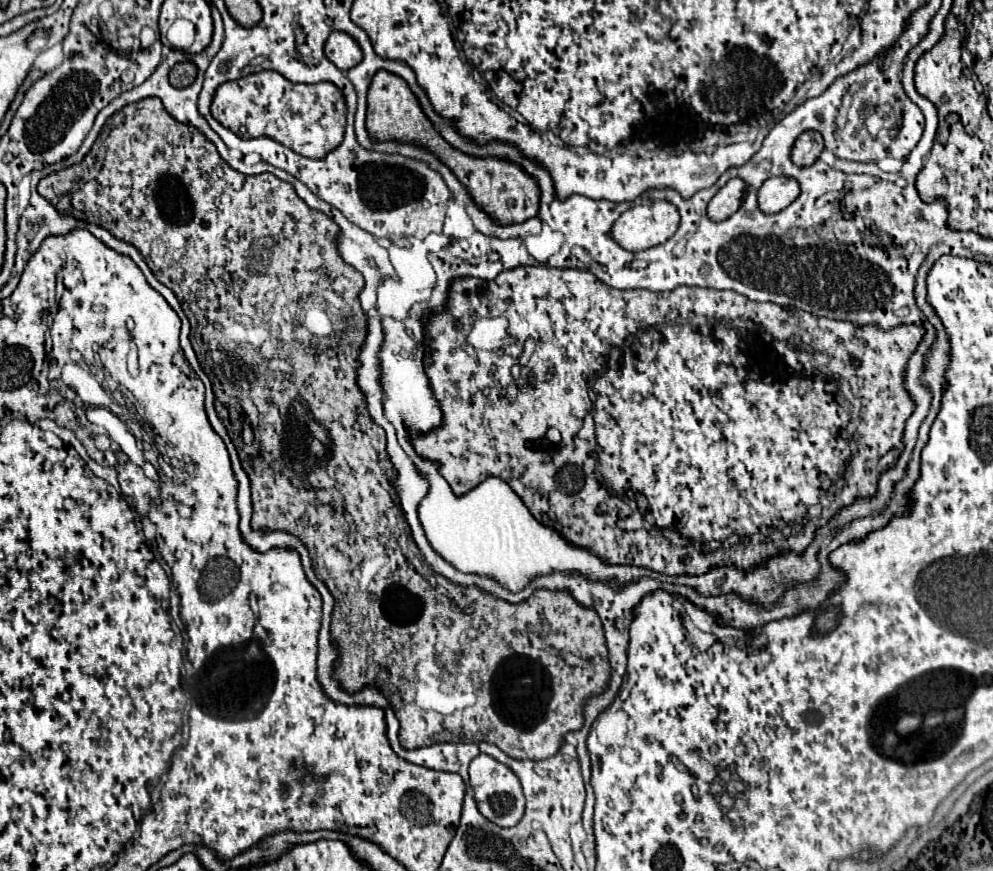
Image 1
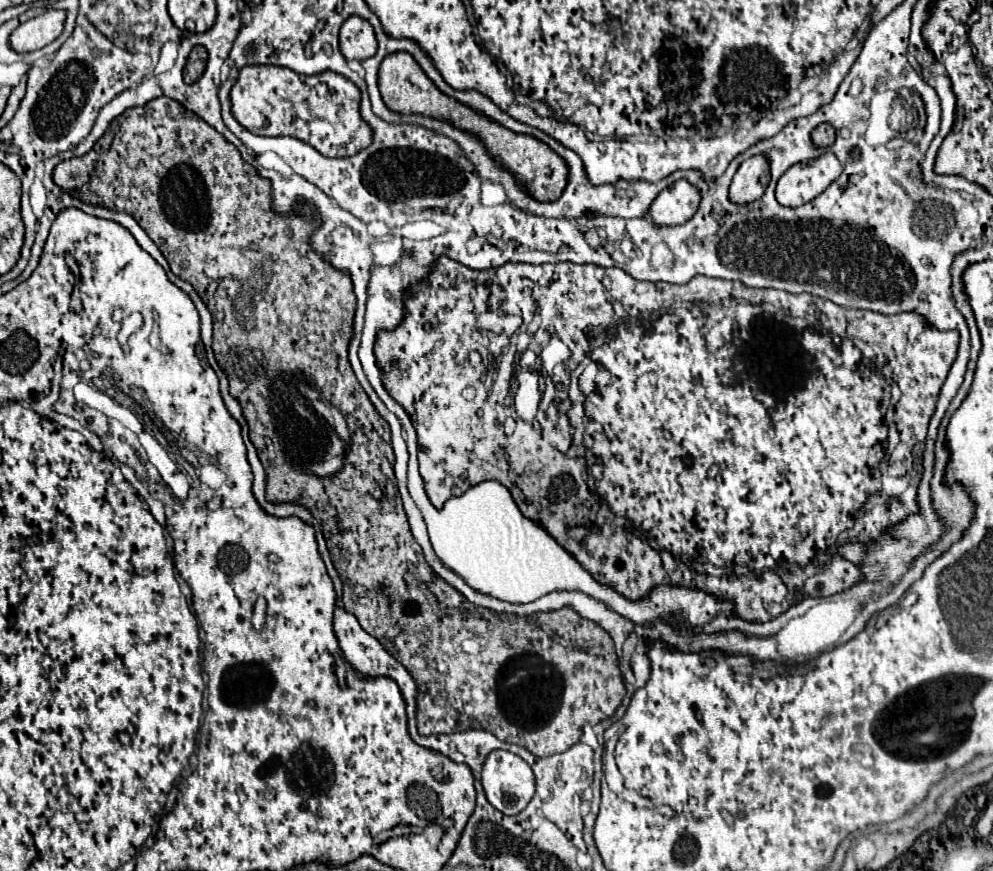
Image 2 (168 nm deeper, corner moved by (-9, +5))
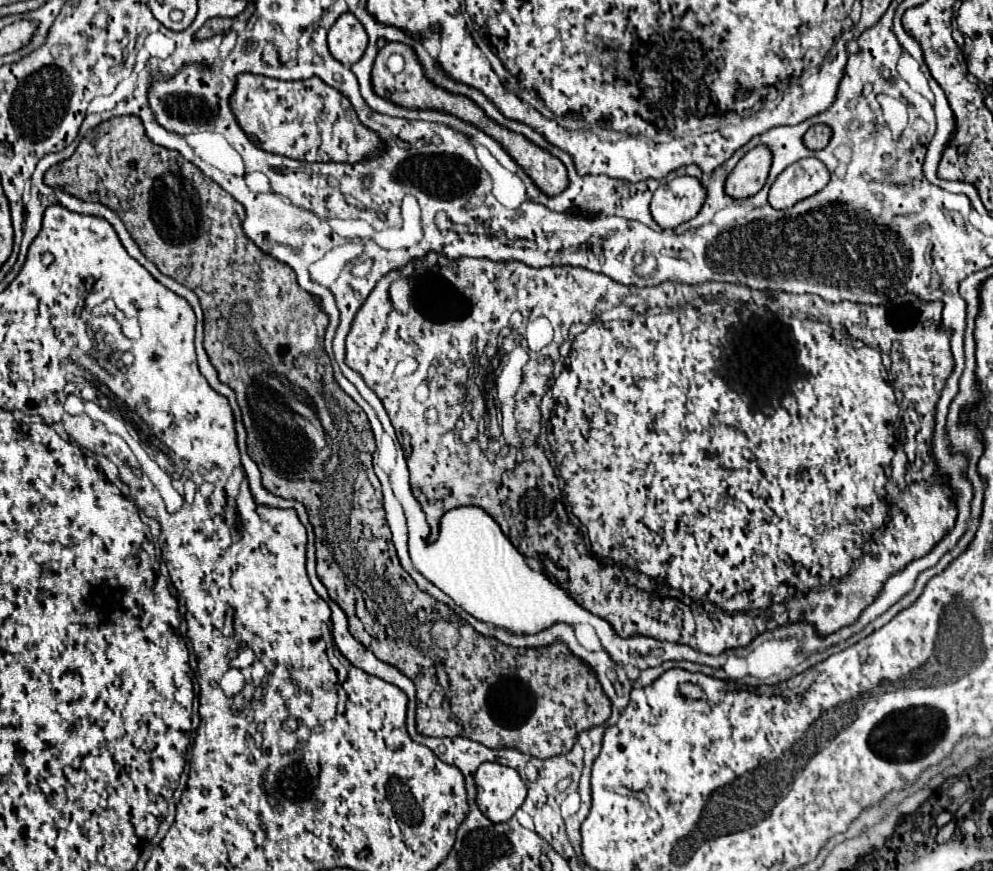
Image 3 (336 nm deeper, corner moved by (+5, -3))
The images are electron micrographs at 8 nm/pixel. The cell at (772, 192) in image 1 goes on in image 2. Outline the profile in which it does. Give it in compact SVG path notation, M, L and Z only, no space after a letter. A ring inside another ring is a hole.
M826 152L814 160L798 162L778 180L776 200L782 206L802 206L822 194L840 174L842 164L832 152Z

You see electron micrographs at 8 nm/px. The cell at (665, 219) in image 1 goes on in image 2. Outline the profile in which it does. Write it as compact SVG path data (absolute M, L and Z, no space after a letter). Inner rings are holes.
M676 180L672 186L664 188L652 202L648 218L654 224L678 226L688 222L700 206L700 190L688 180Z

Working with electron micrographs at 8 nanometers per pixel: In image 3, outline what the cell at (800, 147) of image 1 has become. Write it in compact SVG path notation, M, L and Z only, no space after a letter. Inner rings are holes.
M816 124L816 126L812 126L812 128L804 134L804 146L810 148L810 150L820 150L820 148L824 148L824 146L828 144L830 134L832 134L832 132L830 132L828 126Z

